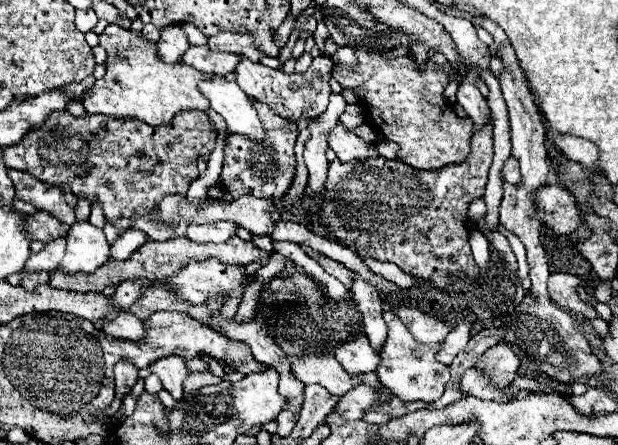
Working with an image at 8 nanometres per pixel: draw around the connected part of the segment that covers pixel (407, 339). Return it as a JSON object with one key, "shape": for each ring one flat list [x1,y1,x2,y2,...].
{"shape":[[392,308,382,312,384,322,388,324,388,338,380,348,380,366,376,368,376,376,382,386,390,388,402,400,422,400,434,402,444,394,444,386,450,382,450,366,436,360,440,352,440,344,418,344,408,328,398,320]]}

